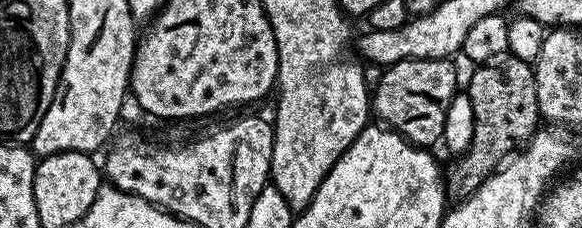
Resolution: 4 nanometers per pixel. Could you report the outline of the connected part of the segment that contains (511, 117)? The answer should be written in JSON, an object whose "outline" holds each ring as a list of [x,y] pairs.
{"outline":[[[506,55],[496,63],[481,63],[474,69],[477,70],[470,75],[467,86],[473,108],[473,141],[469,148],[456,158],[453,181],[457,185],[467,184],[469,177],[474,177],[474,182],[477,183],[484,181],[494,172],[495,166],[502,158],[524,146],[529,138],[538,132],[537,121],[542,120],[537,71],[530,62]]]}

